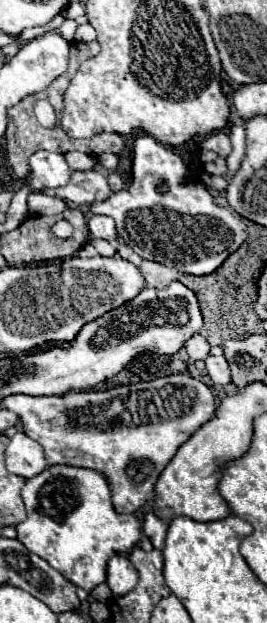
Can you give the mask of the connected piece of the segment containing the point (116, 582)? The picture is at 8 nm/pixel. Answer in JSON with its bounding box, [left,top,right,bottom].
[107,553,137,597]

